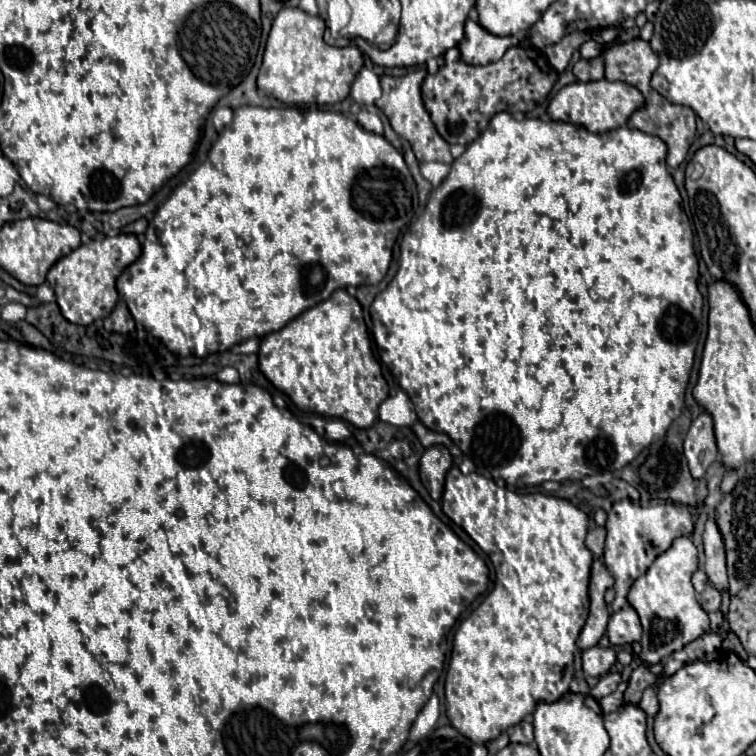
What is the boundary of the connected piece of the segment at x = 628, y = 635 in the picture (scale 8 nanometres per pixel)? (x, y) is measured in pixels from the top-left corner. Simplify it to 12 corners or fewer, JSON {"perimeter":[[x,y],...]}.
{"perimeter":[[630,604],[610,616],[612,646],[638,642],[642,626]]}

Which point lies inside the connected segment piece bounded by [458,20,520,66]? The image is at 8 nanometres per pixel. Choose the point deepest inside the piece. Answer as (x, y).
(479, 46)

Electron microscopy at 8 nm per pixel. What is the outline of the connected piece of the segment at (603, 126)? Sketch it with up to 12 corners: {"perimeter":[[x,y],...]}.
{"perimeter":[[574,82],[552,120],[604,134],[626,126],[644,96],[626,82]]}

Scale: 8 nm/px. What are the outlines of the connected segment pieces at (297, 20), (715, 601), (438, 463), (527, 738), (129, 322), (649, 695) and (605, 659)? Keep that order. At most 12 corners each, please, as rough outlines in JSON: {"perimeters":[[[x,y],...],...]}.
{"perimeters":[[[282,8],[258,88],[284,104],[342,102],[364,66],[322,40],[324,20]],[[712,584],[698,596],[706,612],[720,610],[722,596]],[[446,446],[428,448],[420,478],[434,500],[442,498],[452,456]],[[524,718],[510,730],[510,742],[532,744],[532,718]],[[124,300],[104,320],[108,332],[128,334],[134,330],[130,310]],[[658,682],[644,690],[640,708],[654,716],[658,712]],[[612,646],[582,654],[588,676],[604,676],[616,662]]]}

